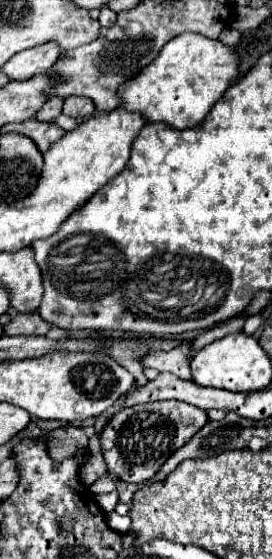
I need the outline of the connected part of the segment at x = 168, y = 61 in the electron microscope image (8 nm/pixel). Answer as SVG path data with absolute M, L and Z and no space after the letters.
M182 33L174 37L170 43L166 43L160 51L160 55L146 65L136 79L128 79L124 85L118 87L120 95L120 107L124 107L130 113L140 113L148 123L164 123L170 129L182 131L188 127L196 127L212 109L212 105L224 95L228 89L228 83L238 75L238 55L232 47L222 45L220 41L212 41L208 37L196 35L196 33Z

